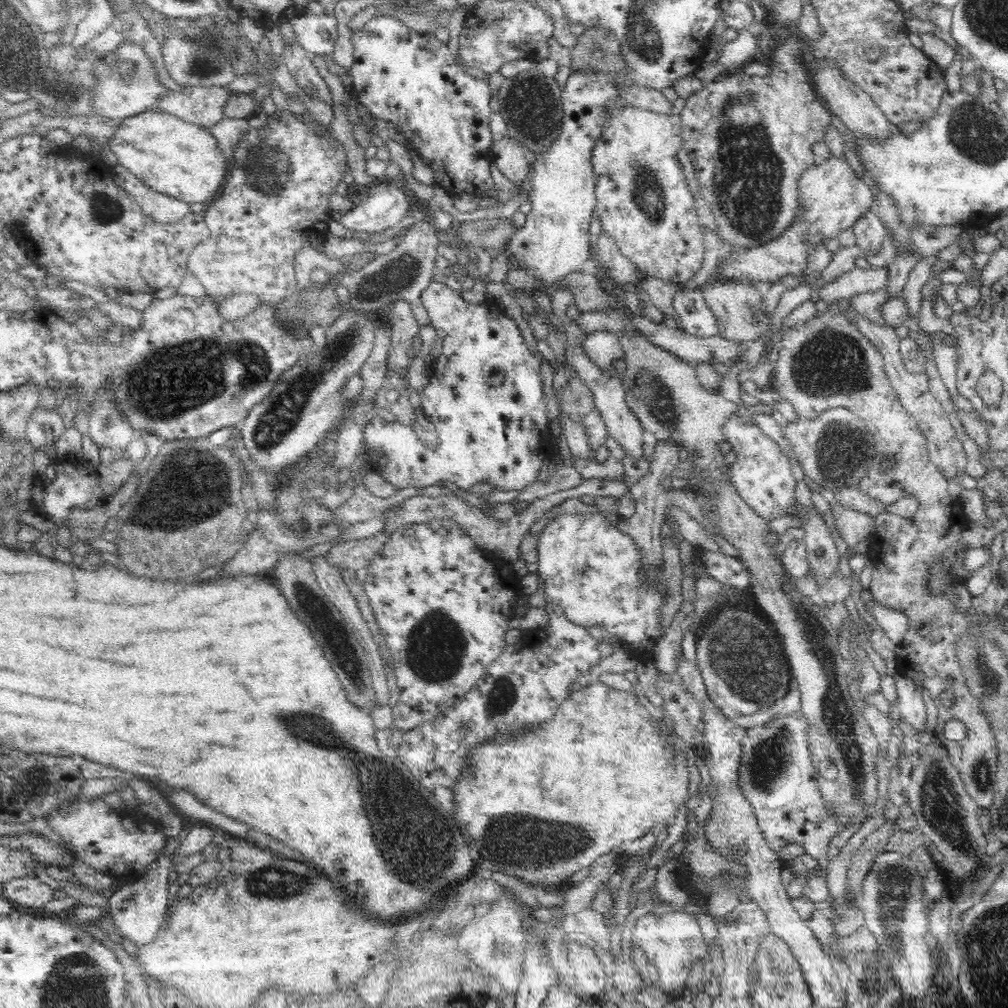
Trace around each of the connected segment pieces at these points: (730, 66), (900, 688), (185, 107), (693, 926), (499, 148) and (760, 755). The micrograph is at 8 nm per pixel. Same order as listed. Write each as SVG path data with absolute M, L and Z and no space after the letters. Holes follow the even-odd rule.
M743 28L739 30L739 35L734 40L723 46L719 62L726 66L728 73L735 73L750 64L756 52L758 36Z
M896 672L894 678L897 690L896 705L901 720L912 726L918 733L925 732L927 712L922 698L922 688L900 672Z
M186 86L179 92L168 90L159 101L159 111L208 129L226 118L224 108L233 93L221 86Z
M650 911L638 919L629 936L629 944L642 948L648 962L653 964L658 972L658 980L653 984L656 988L662 988L667 996L673 990L685 990L688 976L694 962L704 959L704 966L709 972L711 969L709 948L702 942L700 923L696 922L696 914L690 916L678 916L678 914L660 914ZM682 918L682 920L678 920ZM688 940L688 942L686 942Z
M511 137L502 138L491 150L493 163L518 191L524 191L521 184L529 177L530 168L524 151L521 143Z
M794 712L791 716L776 716L764 726L754 726L748 729L746 738L742 740L742 758L738 762L738 775L740 787L744 791L746 800L752 803L754 815L758 819L758 827L766 837L770 849L779 852L791 842L802 843L804 856L816 860L826 856L830 840L844 828L837 820L835 814L826 814L825 808L829 807L822 800L818 790L818 779L815 774L808 740L808 723L802 712Z

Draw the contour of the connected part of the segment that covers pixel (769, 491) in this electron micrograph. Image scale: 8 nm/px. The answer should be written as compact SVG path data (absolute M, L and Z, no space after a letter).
M735 414L724 424L724 440L730 442L738 456L733 464L728 464L726 479L738 489L740 497L768 522L787 514L788 509L796 503L794 490L797 481L792 475L790 459L780 446L757 424L751 421L742 423L742 419Z

